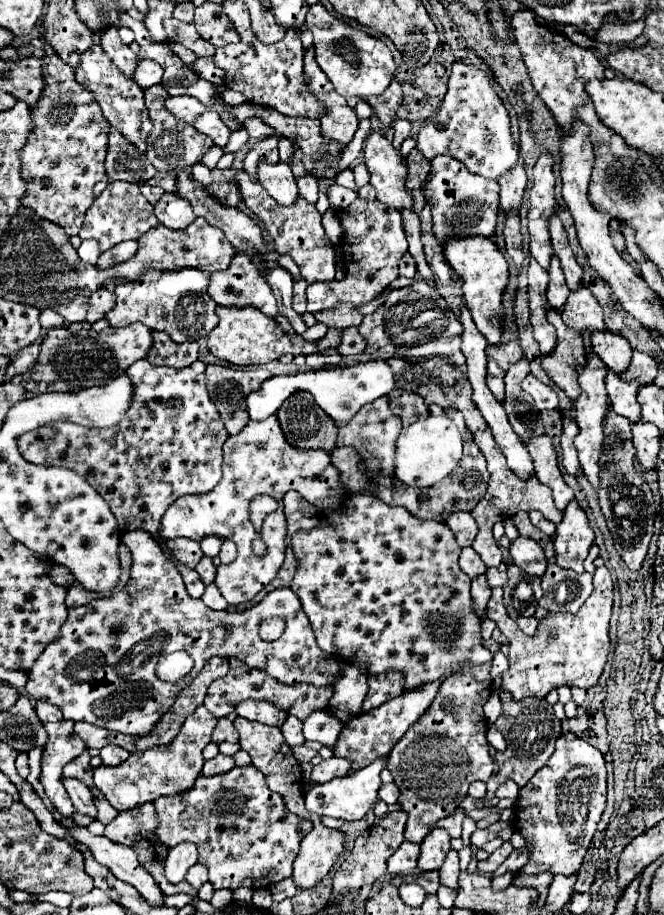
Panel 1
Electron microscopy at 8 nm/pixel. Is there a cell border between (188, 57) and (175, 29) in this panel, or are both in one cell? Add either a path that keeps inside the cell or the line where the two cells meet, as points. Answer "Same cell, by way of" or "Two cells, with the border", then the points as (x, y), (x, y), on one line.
Two cells, with the border (168, 41), (182, 44), (183, 46), (188, 48), (188, 50), (192, 50), (192, 52), (194, 52), (194, 54), (197, 54), (197, 56), (199, 57)

